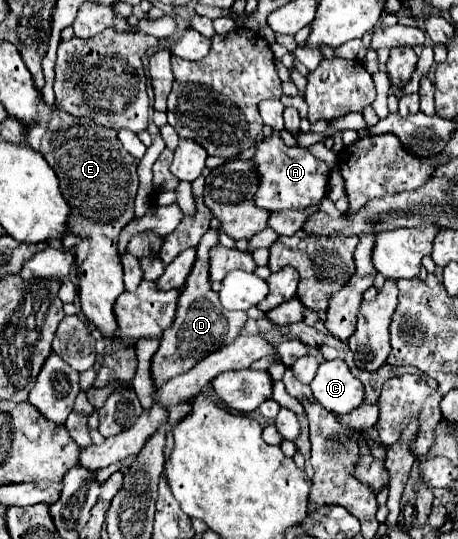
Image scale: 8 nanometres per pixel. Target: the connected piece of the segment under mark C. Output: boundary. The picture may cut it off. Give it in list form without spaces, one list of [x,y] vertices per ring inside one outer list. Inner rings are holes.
[[[342,359],[324,361],[314,381],[310,383],[314,399],[328,411],[336,415],[350,413],[364,399],[362,383],[350,373],[348,365]]]

